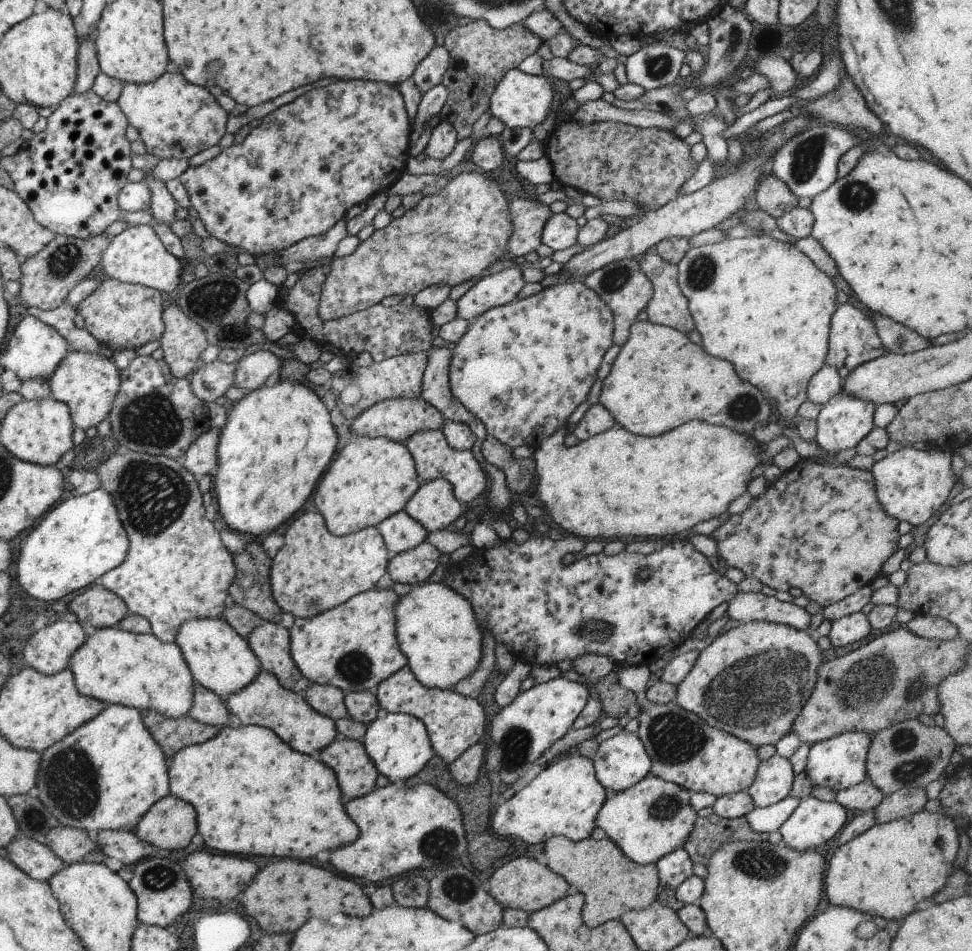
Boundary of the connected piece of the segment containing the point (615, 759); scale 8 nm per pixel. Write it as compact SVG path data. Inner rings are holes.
M626 730L599 743L592 764L597 782L614 793L633 786L650 769L650 760L639 738Z

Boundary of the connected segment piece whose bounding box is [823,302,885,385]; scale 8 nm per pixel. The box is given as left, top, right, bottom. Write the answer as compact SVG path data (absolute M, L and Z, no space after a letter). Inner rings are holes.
M849 302L846 304L836 303L835 312L831 314L831 320L829 320L827 351L823 367L833 366L833 370L837 370L837 374L841 378L840 384L842 385L852 369L884 354L883 346L871 326L871 321Z

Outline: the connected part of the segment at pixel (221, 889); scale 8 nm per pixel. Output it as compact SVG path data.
M195 851L186 855L180 865L185 872L185 878L191 888L191 892L197 898L205 900L217 900L217 902L229 902L238 899L243 888L253 880L257 874L257 864L251 860L243 860L239 856L227 856L227 854L211 854L204 851Z

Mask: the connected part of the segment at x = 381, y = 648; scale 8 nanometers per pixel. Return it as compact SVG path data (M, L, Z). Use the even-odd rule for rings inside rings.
M374 587L371 590L367 590L366 592L357 594L352 598L349 598L343 604L339 604L330 610L325 611L324 613L317 614L315 618L297 618L293 622L293 625L288 630L289 632L289 656L291 656L291 660L293 660L293 666L297 668L298 673L301 674L307 682L314 683L315 685L329 685L334 688L339 688L339 690L344 693L347 692L361 692L361 691L375 691L375 688L385 680L400 670L405 664L405 656L401 654L401 650L399 650L399 646L397 646L397 642L395 642L395 634L393 634L393 626L395 626L395 614L393 614L393 610L395 610L395 602L397 602L397 594L393 592L393 590L387 590L387 588L379 588L376 590Z

